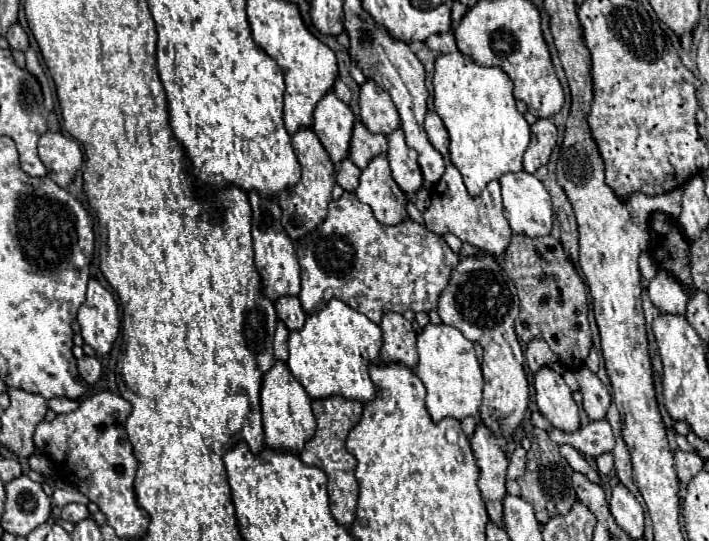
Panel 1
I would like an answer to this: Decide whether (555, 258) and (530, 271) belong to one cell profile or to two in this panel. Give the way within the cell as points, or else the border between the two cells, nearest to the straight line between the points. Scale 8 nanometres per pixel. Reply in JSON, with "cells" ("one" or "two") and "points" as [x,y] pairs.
{"cells":"one","points":[[554,263],[542,263]]}

